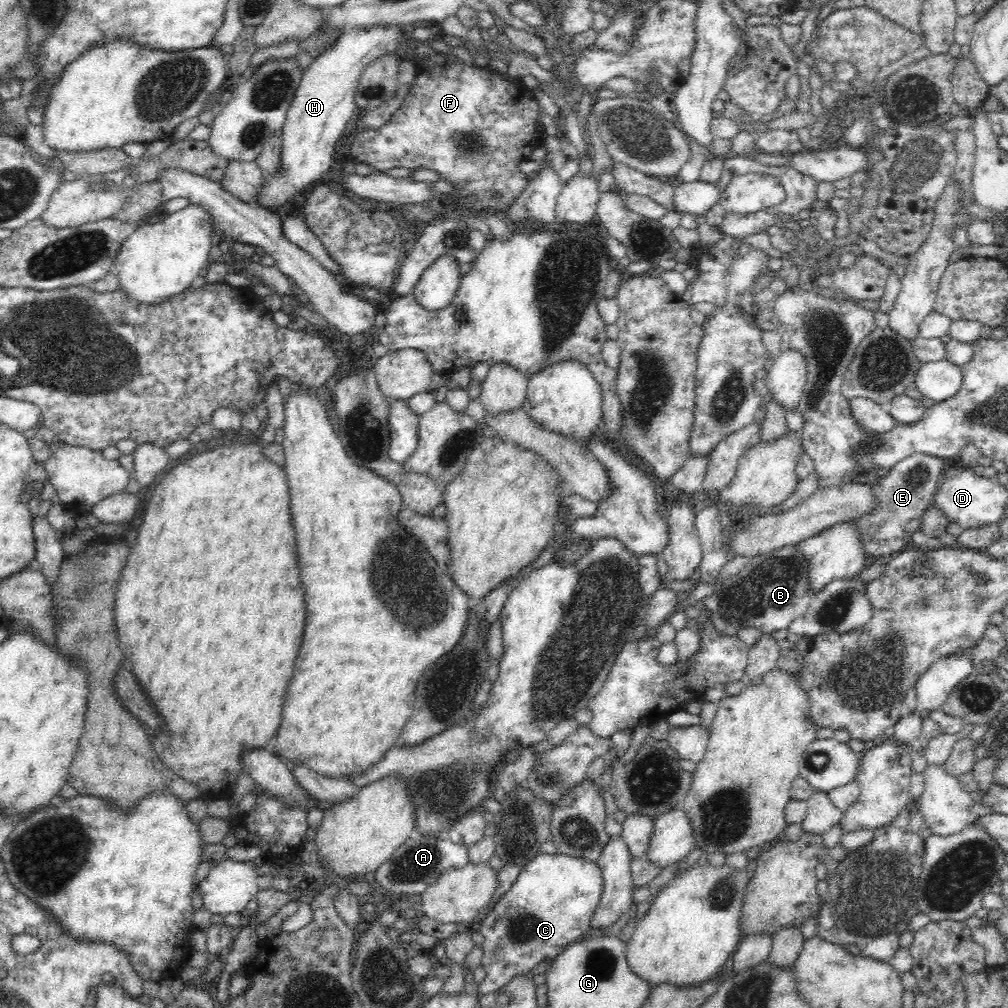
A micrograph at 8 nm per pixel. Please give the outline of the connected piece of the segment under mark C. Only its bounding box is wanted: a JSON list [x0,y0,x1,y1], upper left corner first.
[475,851,604,995]

